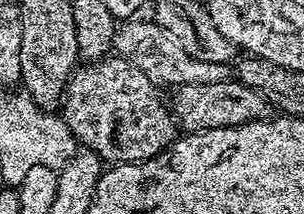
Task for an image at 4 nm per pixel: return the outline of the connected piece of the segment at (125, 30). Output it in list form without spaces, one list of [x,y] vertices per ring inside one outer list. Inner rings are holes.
[[[136,20],[134,23],[123,23],[115,31],[114,52],[126,57],[135,68],[145,71],[151,81],[162,86],[172,85],[204,85],[205,83],[221,83],[228,80],[229,69],[226,64],[206,62],[194,58],[189,50],[182,46],[178,38],[164,32],[154,20]],[[135,24],[136,25],[131,25]]]

